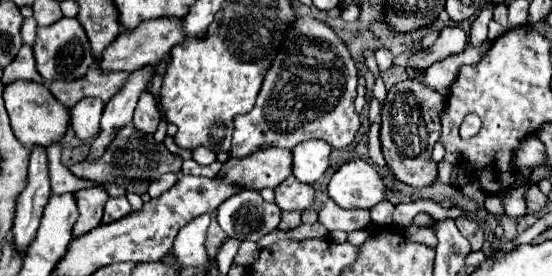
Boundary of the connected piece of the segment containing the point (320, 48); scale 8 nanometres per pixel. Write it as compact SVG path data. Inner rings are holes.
M296 16L284 32L282 50L272 60L252 112L236 116L232 156L246 158L262 148L286 148L306 140L324 140L332 148L346 148L358 128L360 116L354 110L358 70L342 38L322 20Z

